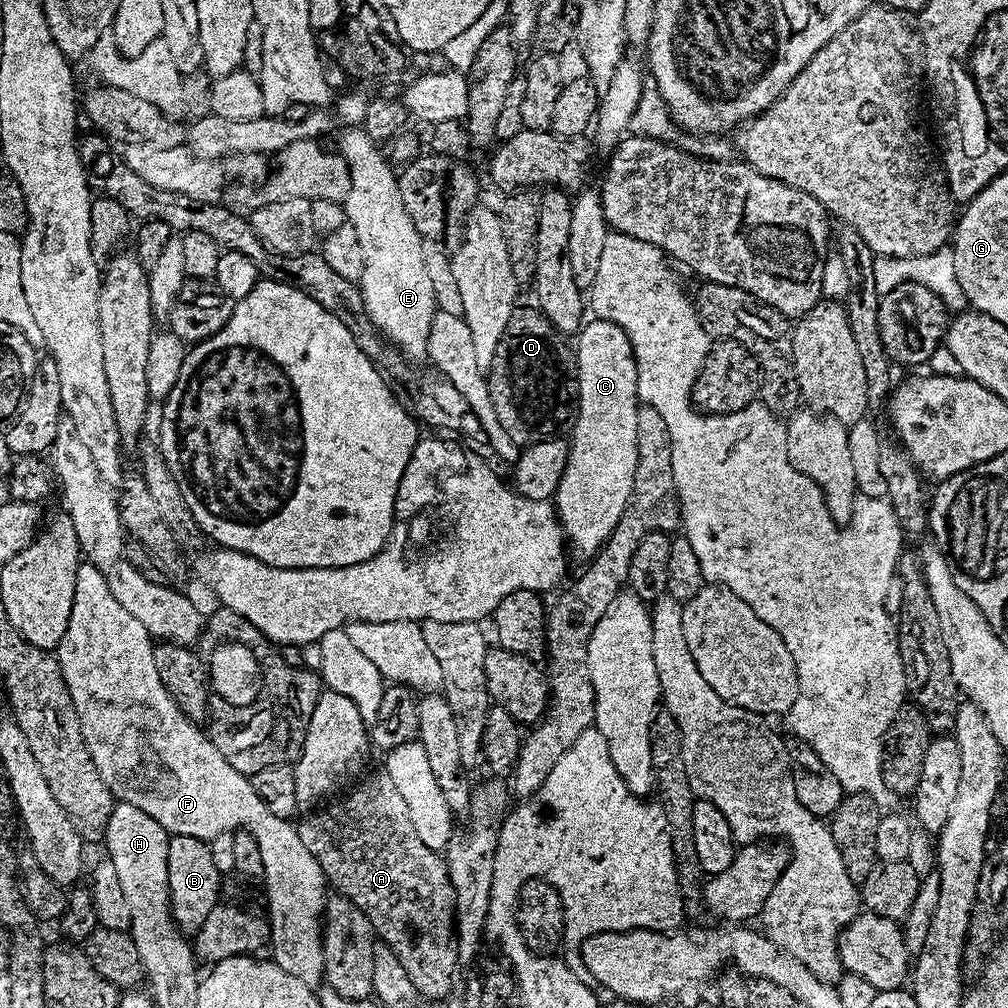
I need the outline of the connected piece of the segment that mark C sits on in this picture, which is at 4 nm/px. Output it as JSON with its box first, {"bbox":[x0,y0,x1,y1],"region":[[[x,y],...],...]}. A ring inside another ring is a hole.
{"bbox":[554,319,638,558],"region":[[[589,319],[575,340],[580,403],[571,425],[568,461],[558,482],[554,507],[567,543],[571,547],[573,544],[584,558],[591,558],[620,525],[634,486],[634,466],[638,462],[638,370],[631,338],[614,322]]]}

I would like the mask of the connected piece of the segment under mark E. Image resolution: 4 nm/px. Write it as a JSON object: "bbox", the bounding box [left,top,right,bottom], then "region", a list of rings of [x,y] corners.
{"bbox":[338,126,438,361],"region":[[[360,126],[349,127],[343,134],[344,145],[338,152],[348,163],[352,189],[342,203],[346,220],[354,227],[362,246],[364,269],[358,285],[365,310],[376,331],[397,351],[409,361],[424,360],[428,355],[430,326],[438,309],[430,274],[426,274],[421,229],[410,218],[402,202],[397,173],[392,173],[391,166],[376,149],[377,141],[371,140]]]}

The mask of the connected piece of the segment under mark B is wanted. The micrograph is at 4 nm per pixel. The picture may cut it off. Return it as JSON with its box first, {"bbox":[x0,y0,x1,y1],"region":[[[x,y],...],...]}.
{"bbox":[168,836,222,934],"region":[[[172,836],[168,844],[169,902],[172,905],[172,918],[185,933],[195,934],[221,899],[222,873],[218,866],[214,866],[214,854],[205,841],[193,836]]]}

